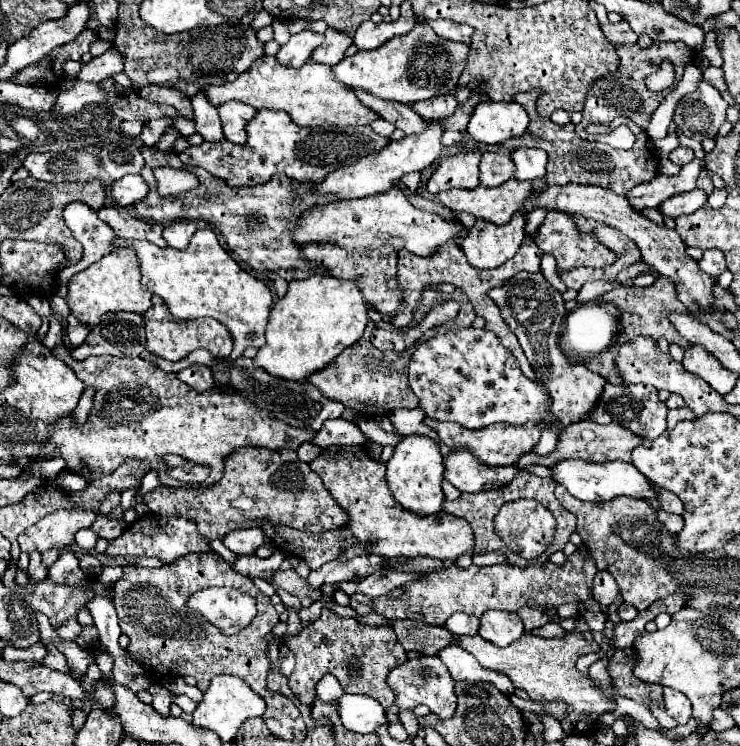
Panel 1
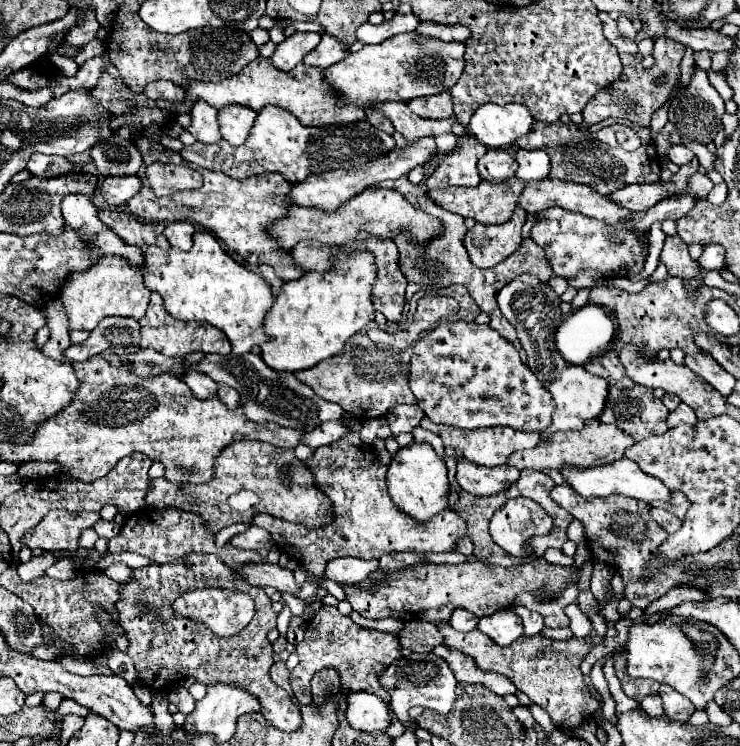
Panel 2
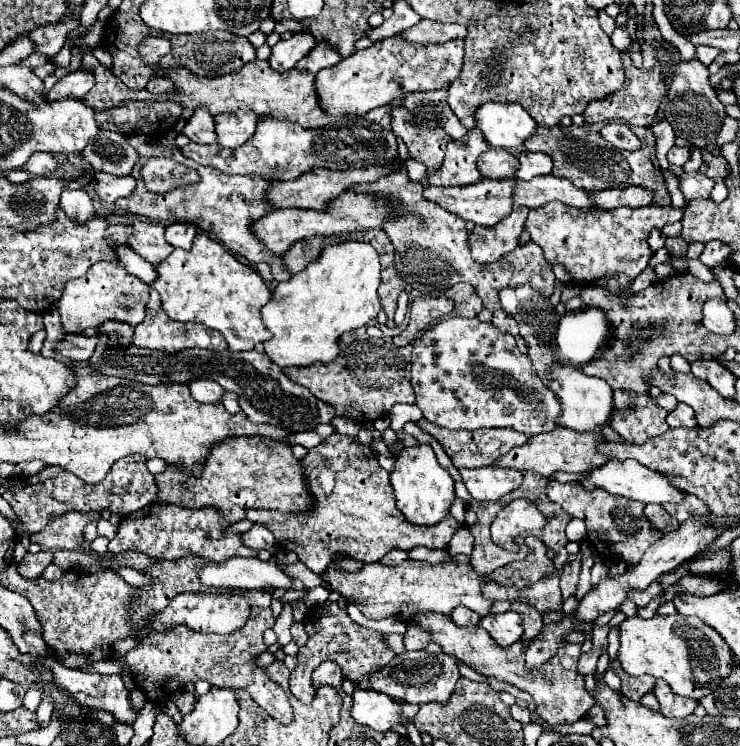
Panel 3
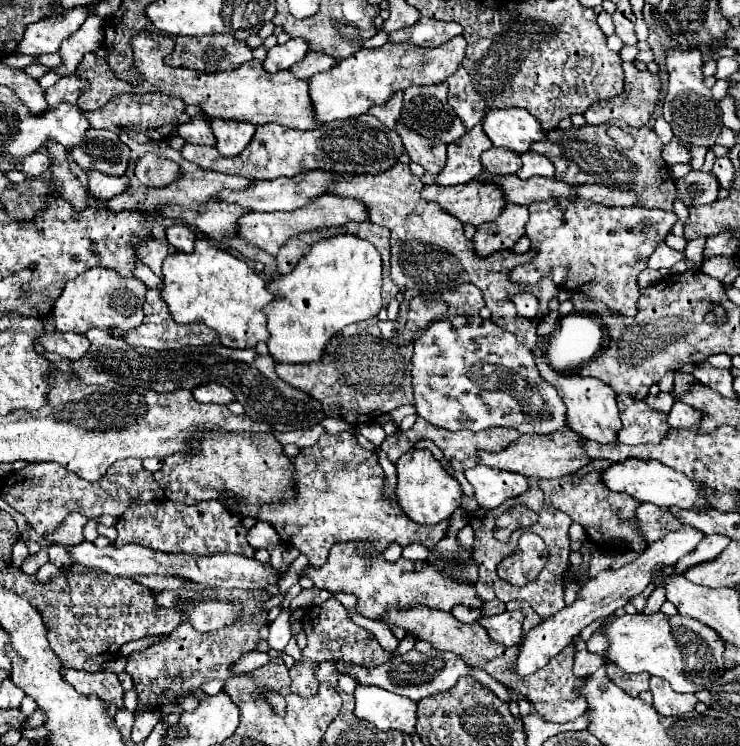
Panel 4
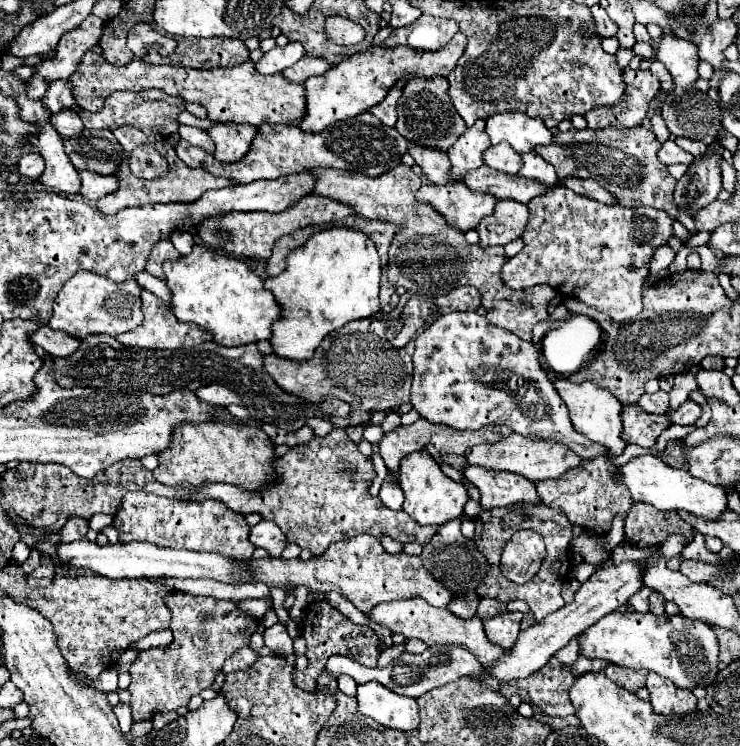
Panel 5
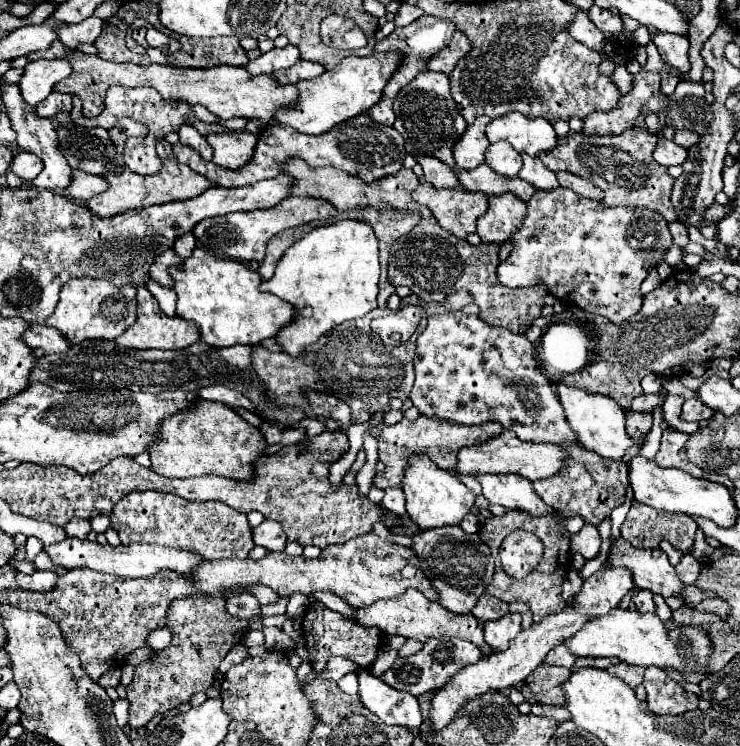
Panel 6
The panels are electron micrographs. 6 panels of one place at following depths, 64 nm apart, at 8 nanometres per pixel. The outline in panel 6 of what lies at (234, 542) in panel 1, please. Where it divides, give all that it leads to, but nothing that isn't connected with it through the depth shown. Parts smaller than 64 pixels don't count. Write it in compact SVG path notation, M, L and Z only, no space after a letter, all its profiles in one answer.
M264 520L254 528L254 544L264 546L270 552L280 552L286 544L284 530L280 528L280 524L276 524L276 520Z

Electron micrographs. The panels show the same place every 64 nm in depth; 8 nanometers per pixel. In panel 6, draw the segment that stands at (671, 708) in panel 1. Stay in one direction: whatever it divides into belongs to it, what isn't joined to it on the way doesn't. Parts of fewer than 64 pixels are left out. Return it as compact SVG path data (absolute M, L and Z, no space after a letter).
M656 666L646 668L642 684L648 692L646 702L654 714L684 714L698 708L698 696L686 692Z

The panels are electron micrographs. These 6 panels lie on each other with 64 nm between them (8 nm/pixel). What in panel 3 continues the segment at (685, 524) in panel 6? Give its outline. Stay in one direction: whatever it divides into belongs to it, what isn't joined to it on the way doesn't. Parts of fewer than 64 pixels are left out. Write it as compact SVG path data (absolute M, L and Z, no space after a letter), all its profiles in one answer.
M646 504L644 516L660 534L668 534L668 532L678 528L678 522L660 504Z

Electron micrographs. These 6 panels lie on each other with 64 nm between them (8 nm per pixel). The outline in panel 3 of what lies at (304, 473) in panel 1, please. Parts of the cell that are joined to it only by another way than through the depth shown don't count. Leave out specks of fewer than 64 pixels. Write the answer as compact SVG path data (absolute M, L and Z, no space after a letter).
M266 436L224 438L208 452L200 476L186 474L176 464L168 464L164 472L154 474L154 480L158 486L156 502L176 504L182 508L216 506L224 512L228 522L244 520L244 510L250 506L280 512L308 512L312 508L312 496L306 490L302 466L292 456L290 444L276 442Z

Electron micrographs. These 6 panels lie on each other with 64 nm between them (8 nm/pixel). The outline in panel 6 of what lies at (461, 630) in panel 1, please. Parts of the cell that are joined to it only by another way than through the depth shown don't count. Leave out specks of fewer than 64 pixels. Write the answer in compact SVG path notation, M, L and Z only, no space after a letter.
M444 526L432 530L420 530L414 538L412 550L416 552L426 578L438 592L438 602L458 614L470 612L478 598L486 594L494 576L494 558L488 544L480 538L480 532L466 534L460 526Z

